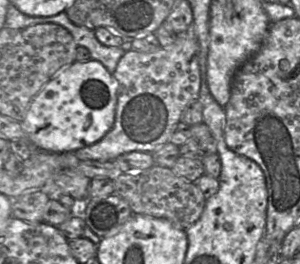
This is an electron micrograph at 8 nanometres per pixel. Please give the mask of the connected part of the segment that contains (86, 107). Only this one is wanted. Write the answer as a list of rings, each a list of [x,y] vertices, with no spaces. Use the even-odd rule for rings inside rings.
[[[98,61],[73,62],[52,77],[32,100],[21,123],[41,151],[69,152],[101,140],[113,127],[117,83]]]

